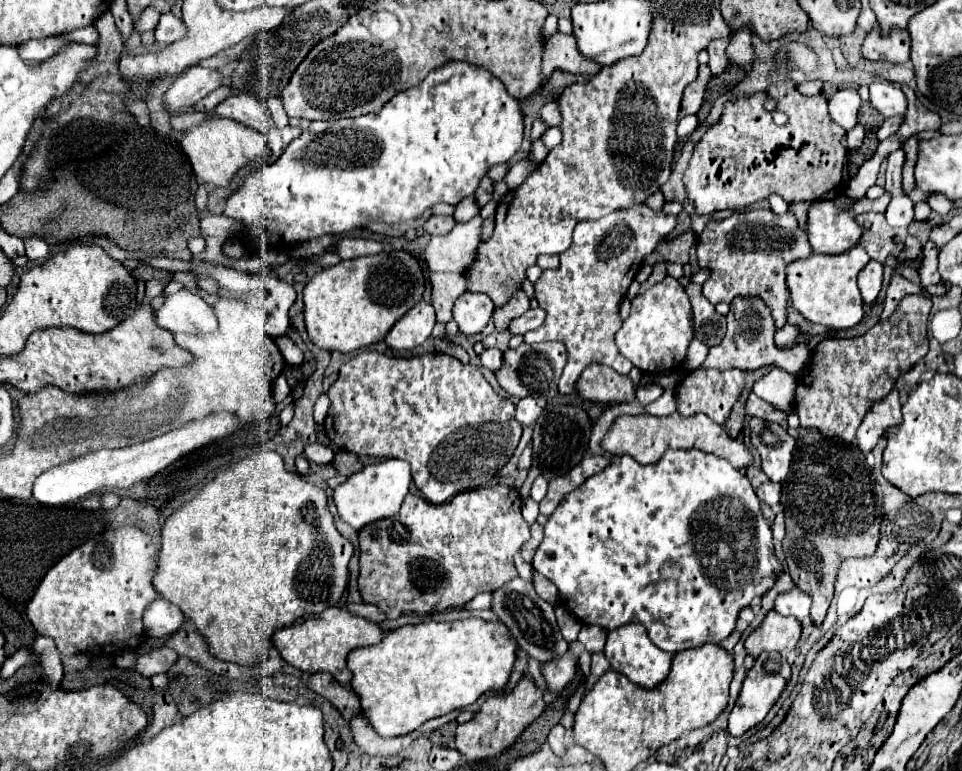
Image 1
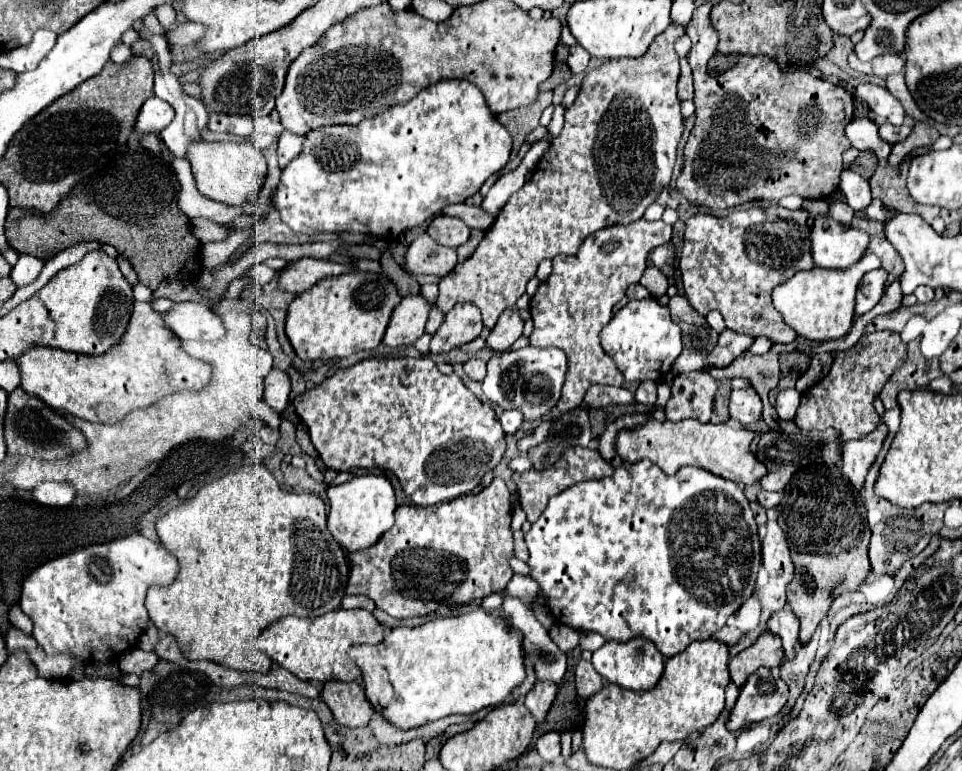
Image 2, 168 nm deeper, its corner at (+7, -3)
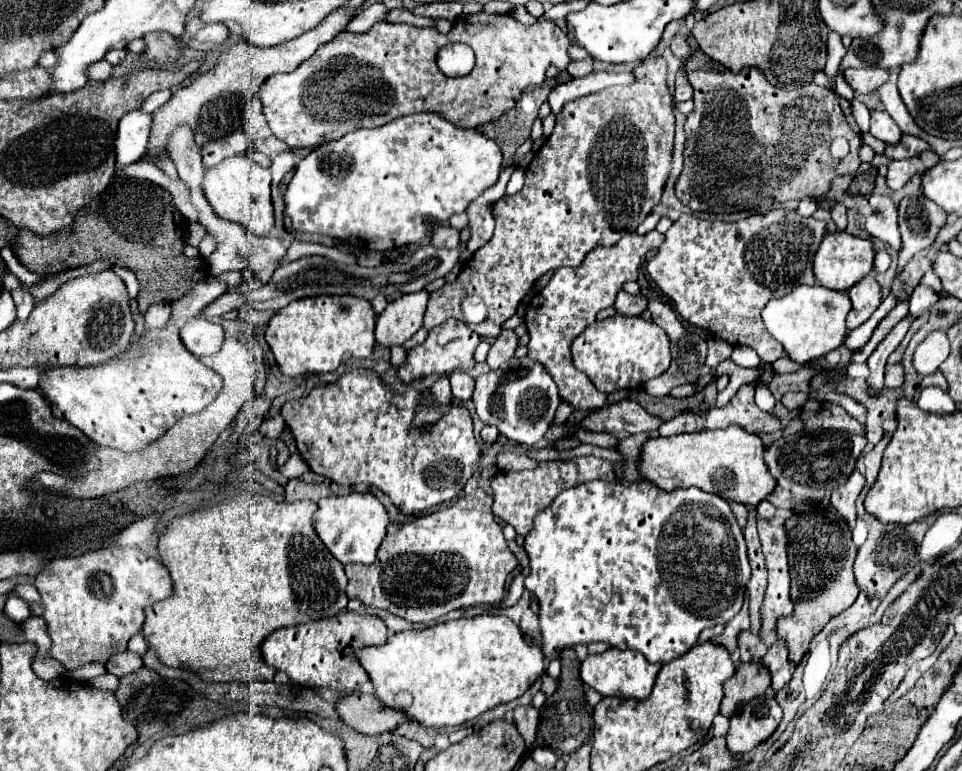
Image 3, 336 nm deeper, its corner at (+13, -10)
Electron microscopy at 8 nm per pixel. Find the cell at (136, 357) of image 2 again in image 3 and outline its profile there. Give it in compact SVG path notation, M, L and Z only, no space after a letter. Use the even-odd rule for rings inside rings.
M209 277L199 281L187 295L183 295L179 301L173 303L173 313L169 323L163 329L147 329L145 335L141 335L141 343L145 345L145 353L141 359L129 359L129 361L111 361L107 365L97 367L55 367L47 369L41 377L39 389L49 399L53 415L57 419L65 419L77 429L81 429L89 439L93 439L97 445L113 447L125 453L135 453L145 449L149 443L159 439L177 419L183 415L199 413L203 411L215 397L219 395L223 387L221 375L205 367L197 357L193 357L179 339L179 329L185 325L187 319L199 315L205 305L215 301L219 295L227 291L227 285Z

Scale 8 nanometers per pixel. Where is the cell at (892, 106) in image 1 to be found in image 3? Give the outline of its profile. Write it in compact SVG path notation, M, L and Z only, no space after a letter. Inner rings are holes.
M873 111L871 113L871 135L885 145L897 145L901 139L899 127L893 123L893 119L885 111Z

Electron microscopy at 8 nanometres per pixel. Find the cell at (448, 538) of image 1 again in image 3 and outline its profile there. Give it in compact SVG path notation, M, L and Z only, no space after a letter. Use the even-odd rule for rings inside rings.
M477 489L471 495L461 497L455 503L429 515L421 515L411 523L391 523L387 527L387 537L377 551L375 563L367 567L361 563L345 565L345 573L349 579L347 595L359 597L363 605L387 609L389 613L403 617L411 623L429 623L447 615L453 609L499 603L505 595L507 577L519 565L519 561L507 547L503 527L495 521L495 515L491 513L491 503L493 497L487 495L483 489Z

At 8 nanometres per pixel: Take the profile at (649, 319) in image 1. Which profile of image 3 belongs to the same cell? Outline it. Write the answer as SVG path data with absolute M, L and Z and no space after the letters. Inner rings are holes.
M613 315L595 321L571 343L571 359L577 371L585 373L599 391L613 393L617 389L631 389L661 375L669 367L669 337L653 321Z

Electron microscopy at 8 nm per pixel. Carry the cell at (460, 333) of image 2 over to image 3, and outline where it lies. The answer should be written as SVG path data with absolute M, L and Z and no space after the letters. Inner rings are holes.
M447 319L439 327L433 327L421 345L407 351L407 359L399 365L397 377L403 383L411 383L415 379L423 379L431 375L451 375L453 371L471 371L477 365L473 355L479 341L481 337L473 329L469 329L463 321Z

